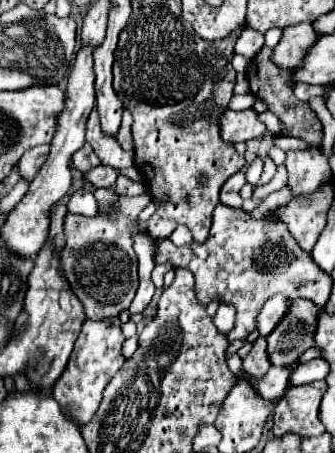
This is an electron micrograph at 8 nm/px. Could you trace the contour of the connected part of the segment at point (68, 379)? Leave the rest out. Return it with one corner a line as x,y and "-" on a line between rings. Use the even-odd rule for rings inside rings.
105,318
105,320
85,320
81,326
81,334
75,342
73,354
69,358
69,364
55,382
51,394
53,398
63,406
63,412
71,422
75,424
87,424
93,416
95,410
99,408
99,402
103,400
103,390
107,382
117,374
117,370
125,364
125,358
121,354
125,336
121,332
121,320
119,318

